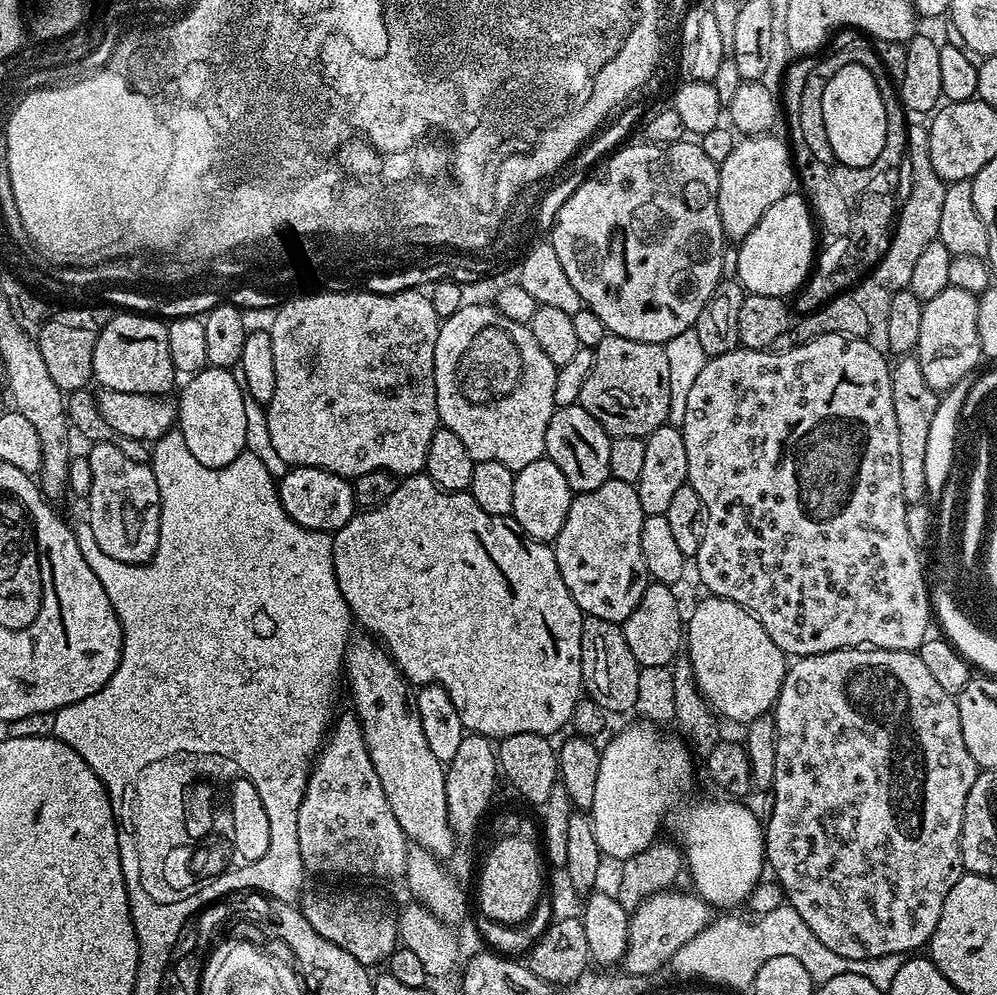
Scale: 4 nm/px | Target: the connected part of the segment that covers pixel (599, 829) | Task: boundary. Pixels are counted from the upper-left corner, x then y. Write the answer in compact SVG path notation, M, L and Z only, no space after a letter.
M639 723L619 729L600 754L598 787L590 809L594 838L601 853L613 856L616 862L629 860L653 844L672 795L692 778L694 756L689 745L680 738L663 740L651 723Z

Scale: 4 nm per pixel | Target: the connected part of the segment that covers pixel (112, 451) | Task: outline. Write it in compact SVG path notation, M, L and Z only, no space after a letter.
M96 442L89 448L92 449L87 449L86 455L90 462L90 475L94 477L94 482L90 482L90 494L86 497L86 504L88 504L86 519L90 530L94 530L94 542L98 542L102 554L106 554L118 562L126 562L127 564L148 563L152 555L158 550L158 534L160 533L160 491L158 490L158 482L154 478L151 467L142 462L134 462L134 458L126 458L126 454L122 454L122 450L118 450L118 446L114 442Z

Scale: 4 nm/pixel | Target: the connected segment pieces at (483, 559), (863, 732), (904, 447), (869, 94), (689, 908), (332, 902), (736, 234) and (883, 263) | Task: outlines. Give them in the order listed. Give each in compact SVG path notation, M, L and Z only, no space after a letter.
M417 474L403 477L397 483L394 494L390 494L382 506L357 511L350 522L332 536L332 549L338 590L342 590L342 598L346 598L346 606L352 611L355 623L359 627L361 624L368 631L365 633L384 645L389 658L396 663L409 685L440 684L444 687L446 694L450 694L450 702L454 702L454 710L458 710L462 726L469 733L486 736L496 742L514 734L538 734L552 738L555 732L571 725L574 706L584 692L582 622L585 615L574 602L570 590L566 590L566 582L562 582L555 551L545 541L526 535L514 517L486 514L486 510L474 502L471 492L447 492L426 474Z
M839 648L826 654L814 654L813 656L801 656L793 659L788 665L788 673L784 675L782 690L778 694L774 705L774 715L776 718L776 733L778 734L778 751L774 761L774 782L770 789L772 795L772 813L766 816L766 827L764 828L764 859L771 875L780 883L784 891L786 903L794 910L798 910L798 915L802 917L802 922L814 930L814 935L822 946L827 946L829 950L834 950L834 954L842 954L842 958L847 960L869 960L870 958L882 958L886 954L915 953L923 949L928 941L932 939L934 930L938 926L938 918L942 914L942 902L946 902L946 894L958 882L960 876L965 875L962 854L960 853L960 835L962 834L962 814L966 810L966 798L970 794L970 786L974 786L978 769L974 758L970 758L970 750L966 750L966 742L962 742L962 722L958 718L958 706L956 697L951 696L946 690L942 690L942 685L930 674L926 667L926 662L916 652L899 652L898 650L886 650L885 648Z
M904 354L899 357L892 369L892 397L894 398L894 419L898 421L898 458L902 458L902 490L904 499L909 504L925 499L925 449L927 445L930 422L933 421L934 410L938 408L940 396L938 392L926 384L922 375L922 367L915 355Z
M866 66L844 68L828 92L824 92L824 120L828 120L828 148L834 150L846 166L862 167L874 162L882 153L886 139L886 113L878 82Z
M667 890L654 894L646 898L631 913L628 922L628 949L622 961L622 968L627 975L651 977L651 972L659 970L663 964L667 965L671 961L672 955L690 942L694 934L698 934L713 919L713 909L701 896L697 896L695 891L676 892L677 890Z
M307 896L302 900L306 922L310 922L310 926L322 934L322 938L334 942L334 946L342 946L346 954L358 958L360 964L383 965L397 948L396 916L384 909L382 901L372 896Z
M761 134L741 139L734 146L734 150L730 150L730 158L726 158L718 165L720 170L720 177L718 178L718 218L722 222L724 235L729 241L739 242L744 240L746 234L750 234L750 230L754 230L754 226L758 226L758 222L762 222L762 214L766 214L766 210L770 210L770 206L774 202L778 202L778 198L787 196L793 191L794 157L789 145L785 141L783 144L778 137L772 135Z
M908 124L908 147L906 153L906 178L912 185L908 188L908 197L903 197L898 208L892 229L892 241L888 243L888 249L880 258L880 263L874 269L874 277L887 290L907 289L910 277L914 271L914 265L922 250L930 246L930 242L938 237L938 221L942 215L942 201L946 198L948 184L934 170L930 162L930 134L928 124Z

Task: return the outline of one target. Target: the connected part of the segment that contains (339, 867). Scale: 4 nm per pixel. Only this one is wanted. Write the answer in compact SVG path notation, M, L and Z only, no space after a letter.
M351 711L335 717L326 743L316 754L312 770L308 774L308 785L298 808L298 850L302 850L305 873L316 876L361 876L364 880L400 880L406 870L410 841L404 835L386 794L370 754L366 750L360 722Z

